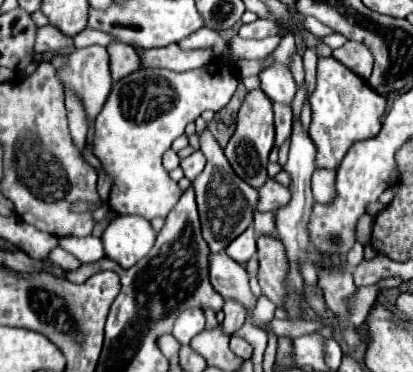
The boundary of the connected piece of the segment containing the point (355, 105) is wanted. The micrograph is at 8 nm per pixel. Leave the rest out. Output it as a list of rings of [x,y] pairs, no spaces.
[[[318,58],[316,88],[310,94],[312,122],[310,138],[318,148],[318,168],[338,168],[344,154],[354,142],[374,138],[380,132],[380,120],[386,110],[386,98],[370,90],[366,80],[358,78],[344,64],[330,58]]]

